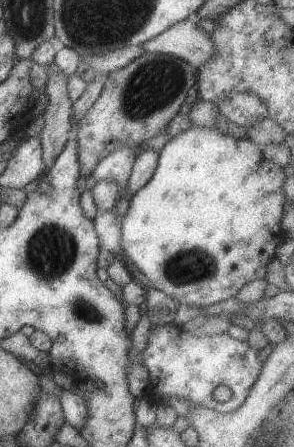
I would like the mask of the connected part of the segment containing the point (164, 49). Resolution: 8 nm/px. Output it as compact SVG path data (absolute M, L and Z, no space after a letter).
M195 18L172 25L141 47L147 53L171 54L186 61L195 70L200 69L216 53L209 32L197 25Z

